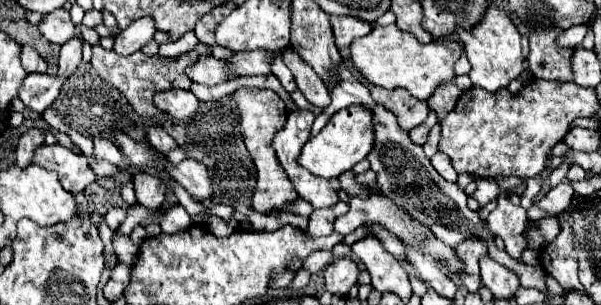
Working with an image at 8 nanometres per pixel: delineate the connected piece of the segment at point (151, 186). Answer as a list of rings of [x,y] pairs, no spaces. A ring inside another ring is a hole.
[[[136,173],[134,175],[134,189],[136,189],[136,199],[138,203],[142,203],[146,209],[156,211],[158,207],[162,207],[164,199],[166,199],[166,181],[156,177],[156,175],[148,175],[148,173]]]

